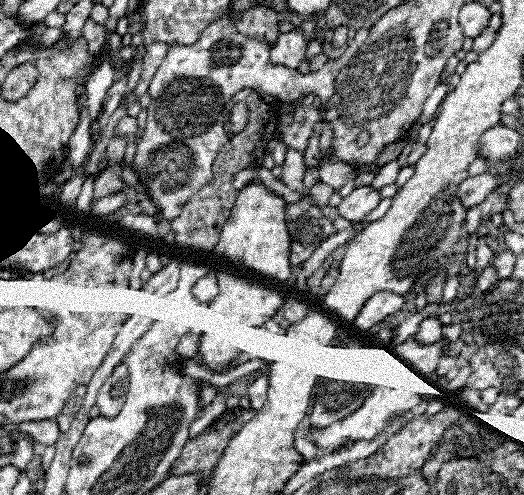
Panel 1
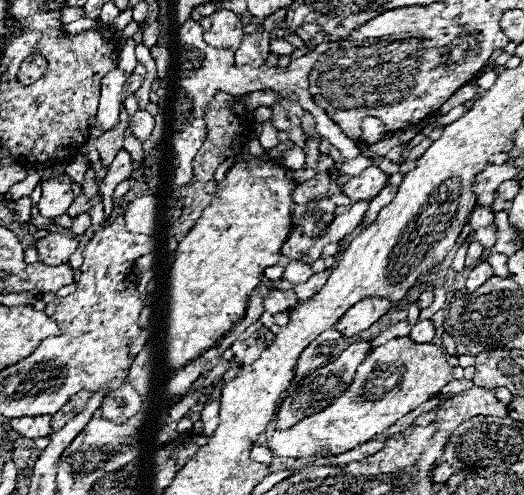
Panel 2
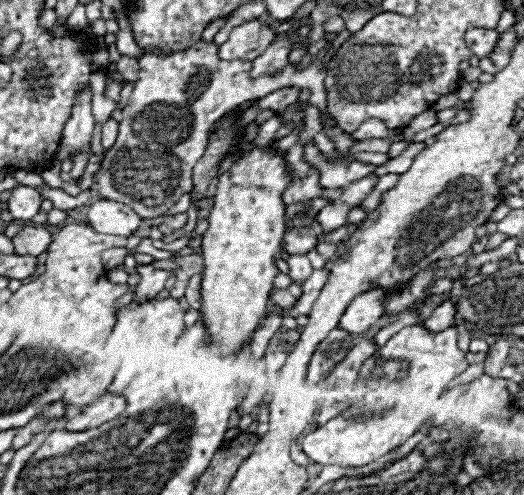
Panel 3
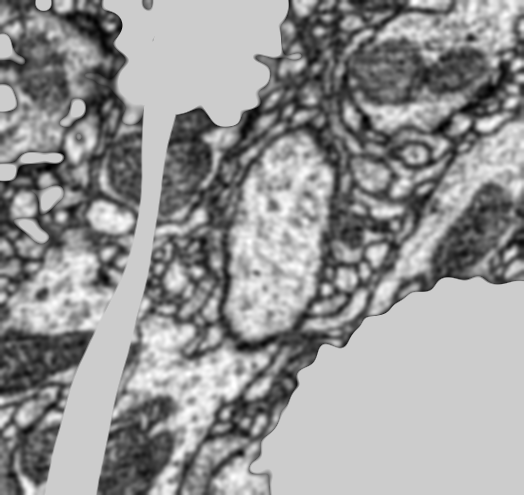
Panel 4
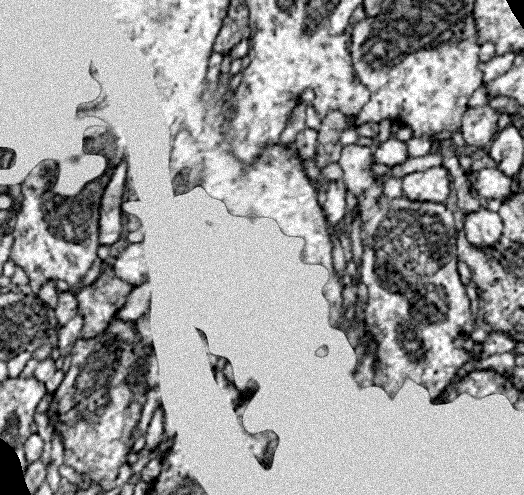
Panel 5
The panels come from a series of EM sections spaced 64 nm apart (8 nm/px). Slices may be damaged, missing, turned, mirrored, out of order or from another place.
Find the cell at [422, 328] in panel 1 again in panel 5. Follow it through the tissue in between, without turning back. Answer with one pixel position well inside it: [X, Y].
[47, 294]

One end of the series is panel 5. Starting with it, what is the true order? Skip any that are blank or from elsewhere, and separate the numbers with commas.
5, 4, 3, 2, 1

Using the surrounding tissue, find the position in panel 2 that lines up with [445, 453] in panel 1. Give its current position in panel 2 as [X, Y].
[452, 458]

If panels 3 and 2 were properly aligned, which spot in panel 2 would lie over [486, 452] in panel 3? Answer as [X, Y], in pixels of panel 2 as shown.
[469, 452]

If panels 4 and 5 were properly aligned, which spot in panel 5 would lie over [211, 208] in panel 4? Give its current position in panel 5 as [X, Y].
[350, 238]

